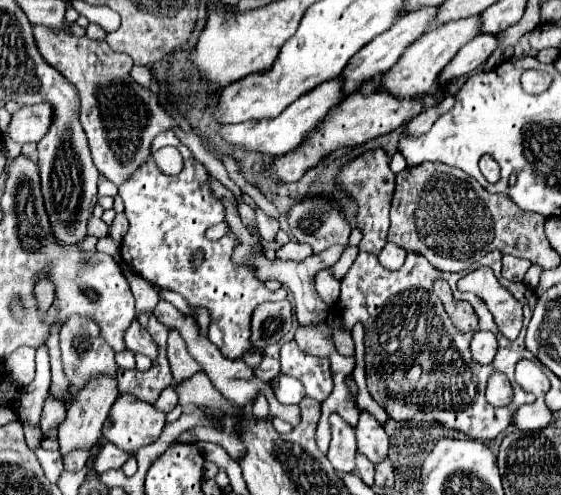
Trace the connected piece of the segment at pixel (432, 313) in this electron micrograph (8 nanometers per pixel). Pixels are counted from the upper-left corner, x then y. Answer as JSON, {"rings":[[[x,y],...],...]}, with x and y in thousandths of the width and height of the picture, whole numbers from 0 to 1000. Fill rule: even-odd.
{"rings":[[[640,509],[629,537],[622,541],[622,549],[608,566],[608,598],[604,598],[604,610],[601,610],[597,626],[608,634],[615,663],[629,663],[633,651],[643,651],[651,659],[654,780],[658,780],[661,800],[690,828],[690,836],[701,848],[779,853],[793,865],[818,869],[818,873],[825,873],[840,885],[879,889],[914,857],[914,840],[925,828],[925,820],[947,816],[954,808],[947,796],[936,796],[918,776],[914,743],[918,743],[918,731],[929,727],[929,723],[939,723],[939,727],[950,727],[950,731],[957,731],[957,723],[936,703],[936,663],[932,663],[932,675],[918,691],[893,679],[886,719],[875,735],[868,735],[868,739],[850,735],[840,723],[840,711],[836,711],[836,691],[840,691],[843,675],[840,671],[822,675],[822,671],[811,667],[811,659],[804,655],[800,638],[790,626],[786,606],[775,598],[775,590],[768,582],[775,562],[793,562],[797,566],[800,558],[797,558],[797,549],[786,549],[786,545],[775,545],[772,537],[765,537],[758,517],[750,517],[743,509],[729,509],[722,533],[711,545],[693,545],[690,554],[686,554],[686,541],[679,537],[679,529],[672,525],[672,517],[654,513],[654,509]],[[733,711],[747,711],[747,715],[733,727]],[[882,752],[900,756],[907,768],[914,768],[918,804],[914,804],[911,820],[900,820],[900,824],[868,820],[865,776],[868,776],[872,760],[882,756]]]}

